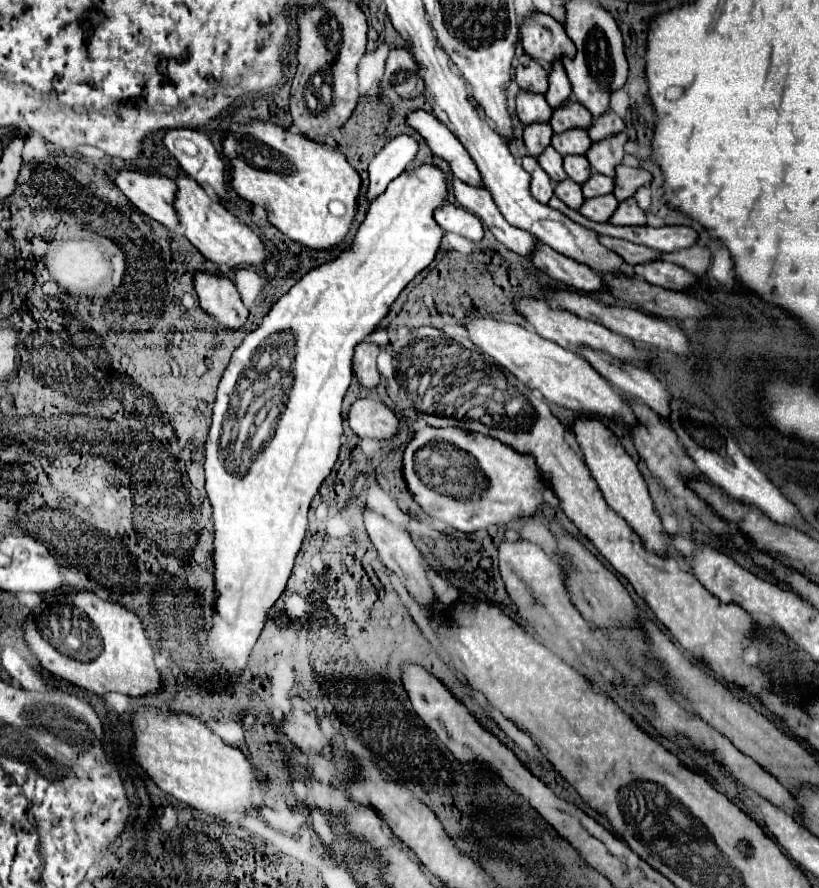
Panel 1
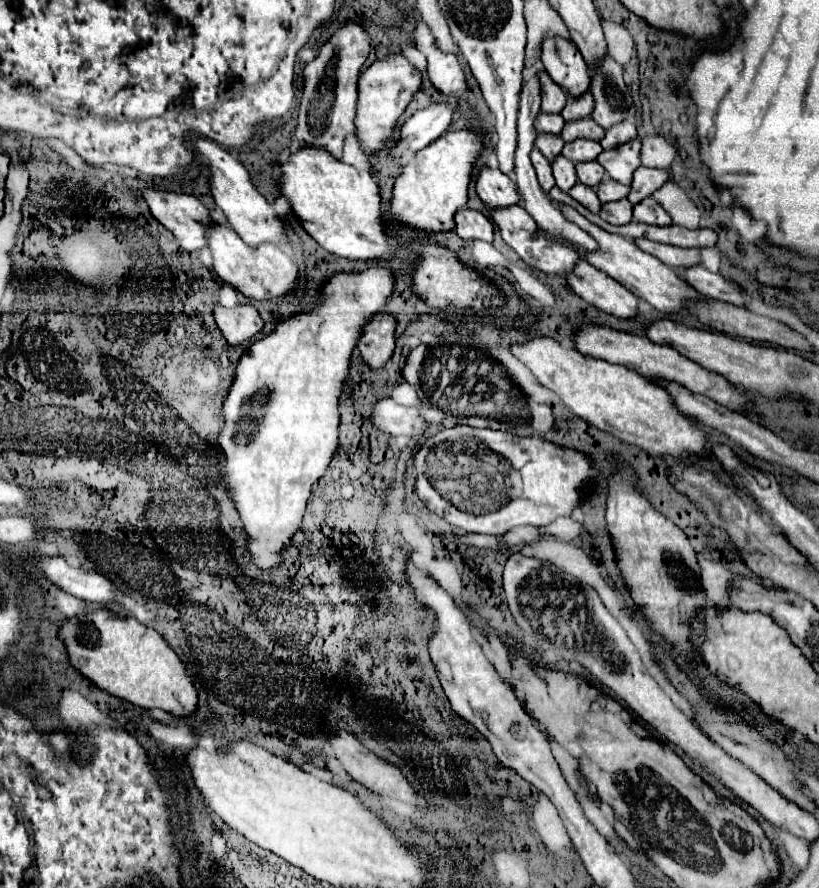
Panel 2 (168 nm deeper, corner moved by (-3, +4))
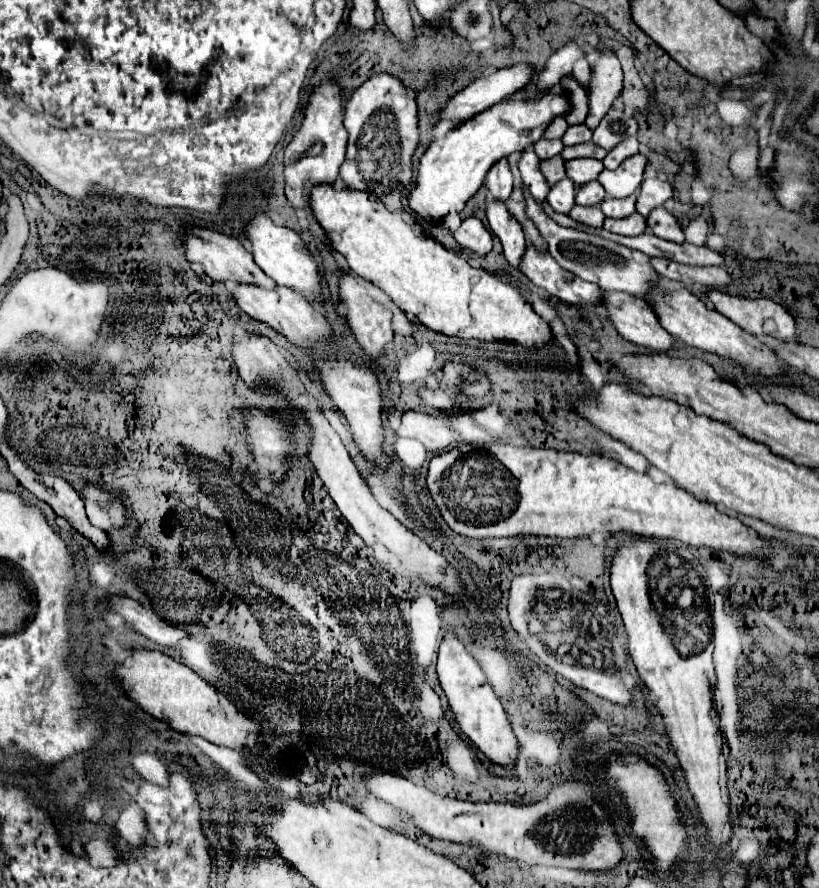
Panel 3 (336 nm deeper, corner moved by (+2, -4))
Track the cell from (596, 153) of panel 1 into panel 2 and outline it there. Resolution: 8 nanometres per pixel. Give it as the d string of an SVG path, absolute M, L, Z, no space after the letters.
M635 138L635 140L629 140L627 144L623 144L619 148L603 150L597 156L597 162L605 168L605 172L613 180L629 186L635 168L641 166L641 162L639 162L639 148L641 148L641 140Z

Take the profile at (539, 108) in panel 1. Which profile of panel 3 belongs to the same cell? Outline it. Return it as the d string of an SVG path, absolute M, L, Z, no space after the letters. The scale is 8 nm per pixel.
M544 138L534 144L534 152L540 156L540 160L548 160L548 158L558 156L562 152L562 148L564 148L562 140L546 140Z

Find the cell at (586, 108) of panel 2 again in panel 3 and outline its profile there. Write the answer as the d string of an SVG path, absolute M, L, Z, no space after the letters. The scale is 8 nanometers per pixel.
M580 124L580 126L570 126L562 138L564 146L576 146L576 144L582 144L582 142L590 142L592 140L592 132Z

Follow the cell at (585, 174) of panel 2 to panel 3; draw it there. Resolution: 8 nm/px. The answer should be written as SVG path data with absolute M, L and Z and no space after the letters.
M596 180L592 184L580 186L576 192L576 204L580 204L580 206L600 206L600 202L604 198L606 198L606 192Z

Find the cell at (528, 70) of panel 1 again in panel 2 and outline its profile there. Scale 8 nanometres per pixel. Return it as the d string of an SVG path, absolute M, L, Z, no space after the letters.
M539 72L539 82L543 84L543 100L541 100L541 110L543 112L561 112L561 108L565 106L567 98L563 88L559 88L559 84L555 84L551 80L551 76L547 72Z

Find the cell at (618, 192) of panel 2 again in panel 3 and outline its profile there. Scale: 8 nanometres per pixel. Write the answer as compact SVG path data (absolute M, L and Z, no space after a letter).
M628 196L628 198L622 198L622 200L606 198L606 200L600 204L600 210L602 210L608 218L626 218L626 216L630 216L630 214L636 212L634 204L636 204L636 196Z

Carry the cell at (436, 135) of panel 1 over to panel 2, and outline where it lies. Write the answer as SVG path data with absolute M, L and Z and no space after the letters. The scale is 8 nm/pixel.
M483 166L475 182L475 188L479 198L491 208L505 208L511 204L519 204L515 182L495 168Z

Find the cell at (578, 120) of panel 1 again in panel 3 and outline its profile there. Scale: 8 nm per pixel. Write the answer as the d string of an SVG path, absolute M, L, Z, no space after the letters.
M594 142L588 144L578 144L578 146L568 146L562 150L562 158L564 160L574 160L574 158L596 158L596 160L604 160L606 150L594 146Z

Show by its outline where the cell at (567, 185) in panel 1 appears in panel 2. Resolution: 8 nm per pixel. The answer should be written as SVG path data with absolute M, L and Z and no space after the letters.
M577 182L577 184L571 188L569 194L571 194L581 206L585 206L587 210L591 210L593 214L599 212L601 202L599 202L599 198L597 198L597 194L595 194L593 188L587 188L585 184L579 184L579 182Z

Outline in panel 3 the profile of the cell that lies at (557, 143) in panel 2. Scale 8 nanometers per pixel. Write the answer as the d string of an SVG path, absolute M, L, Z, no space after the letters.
M554 156L554 158L550 158L550 160L544 160L540 168L542 168L542 174L544 174L548 186L554 186L556 182L560 182L560 180L566 176L562 156Z

